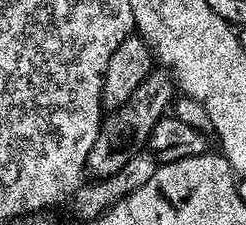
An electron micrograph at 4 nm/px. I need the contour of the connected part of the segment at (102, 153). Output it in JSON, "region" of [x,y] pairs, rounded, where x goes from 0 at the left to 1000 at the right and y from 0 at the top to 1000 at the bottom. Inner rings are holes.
{"region":[[[654,298],[626,302],[622,324],[565,369],[533,440],[516,440],[500,476],[455,489],[415,533],[402,600],[386,600],[386,636],[370,653],[370,689],[354,689],[350,756],[394,796],[463,787],[524,711],[602,649],[614,564],[630,564],[630,547],[646,547],[646,529],[691,498],[707,449],[711,364],[699,324]]]}

